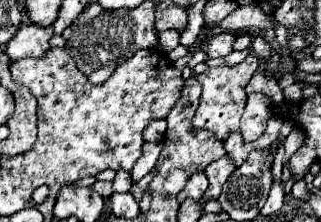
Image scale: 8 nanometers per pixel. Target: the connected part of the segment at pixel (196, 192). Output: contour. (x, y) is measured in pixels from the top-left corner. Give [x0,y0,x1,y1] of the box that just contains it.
[177,172,207,204]

